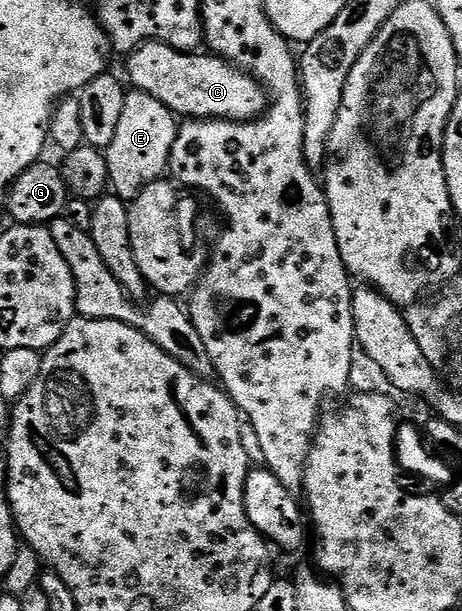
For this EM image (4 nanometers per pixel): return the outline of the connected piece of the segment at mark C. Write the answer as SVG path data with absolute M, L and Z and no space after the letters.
M150 40L125 57L126 72L135 89L164 102L178 118L190 120L237 120L245 122L262 115L268 107L268 92L249 71L220 56L181 52L158 40Z

